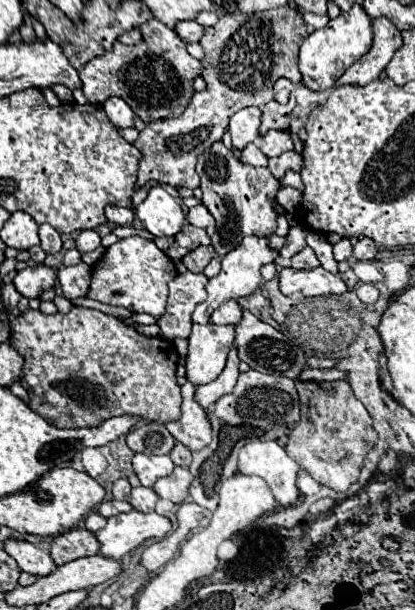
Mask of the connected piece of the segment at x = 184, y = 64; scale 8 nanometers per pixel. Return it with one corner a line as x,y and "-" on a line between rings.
151,20
141,26
141,32
141,44
125,46
115,42
113,50
93,58
83,70
79,70
79,76
83,80
83,92
91,104
101,104
111,96
119,96
131,106
135,116
149,124
179,116
187,108
195,94
193,78
199,76
201,62
187,52
187,44
175,30
165,28
165,24

